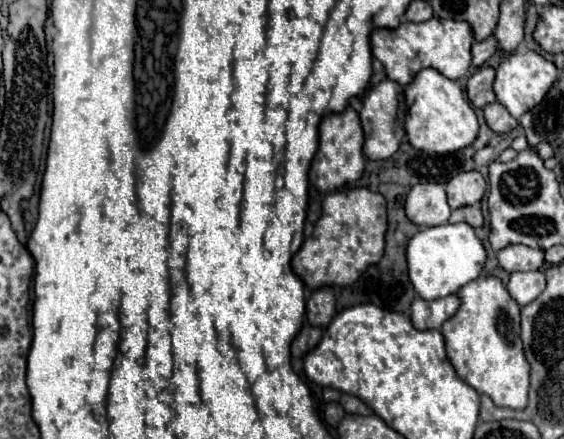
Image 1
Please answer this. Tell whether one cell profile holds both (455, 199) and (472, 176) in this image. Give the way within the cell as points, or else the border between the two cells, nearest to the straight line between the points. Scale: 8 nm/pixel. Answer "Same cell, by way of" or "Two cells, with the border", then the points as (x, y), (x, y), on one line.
Same cell, by way of (461, 187)

